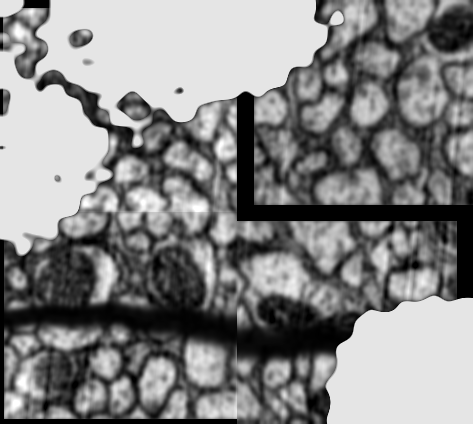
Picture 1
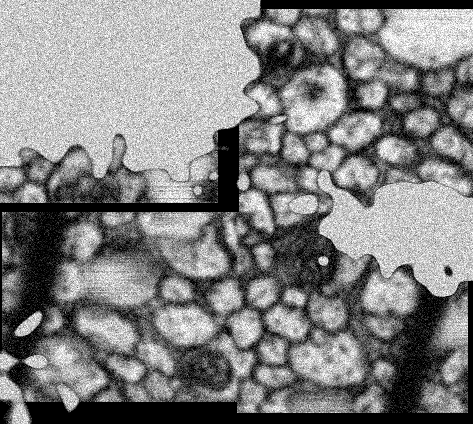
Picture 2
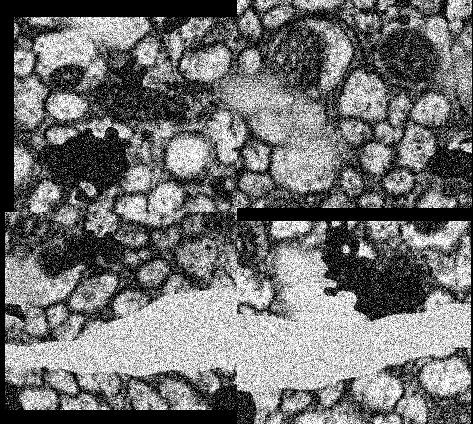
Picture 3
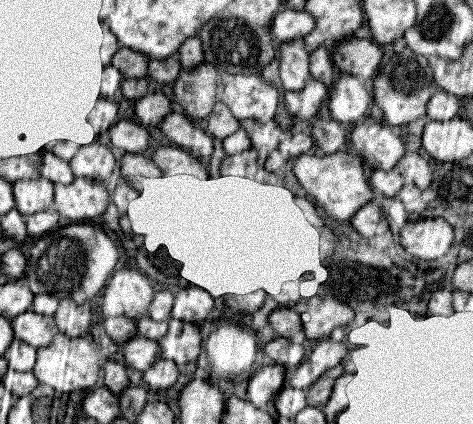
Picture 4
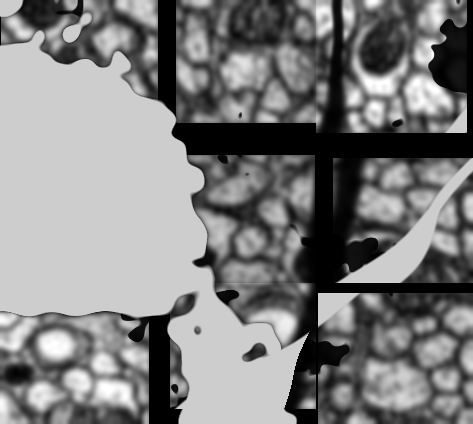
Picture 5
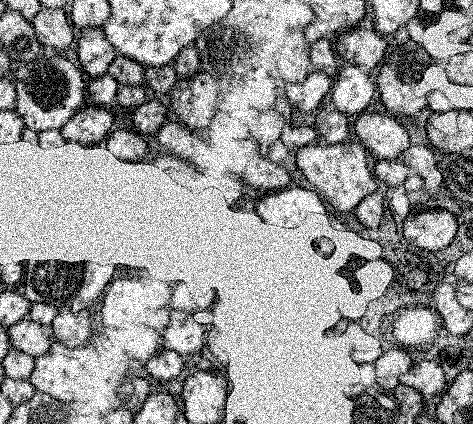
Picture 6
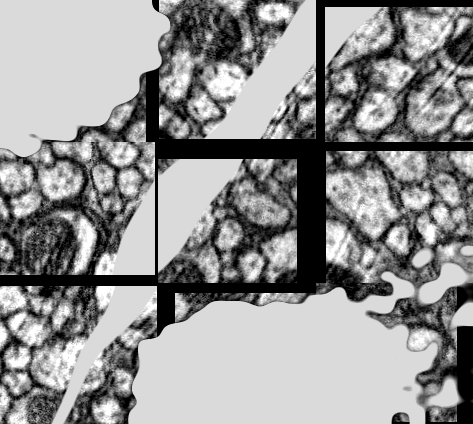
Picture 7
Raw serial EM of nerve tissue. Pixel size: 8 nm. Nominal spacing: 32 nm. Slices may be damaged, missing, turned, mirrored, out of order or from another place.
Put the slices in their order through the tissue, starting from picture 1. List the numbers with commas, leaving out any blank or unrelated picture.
1, 7, 5, 6, 4, 3, 2

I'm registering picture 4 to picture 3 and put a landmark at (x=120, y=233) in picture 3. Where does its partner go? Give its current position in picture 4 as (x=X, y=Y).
(x=118, y=58)

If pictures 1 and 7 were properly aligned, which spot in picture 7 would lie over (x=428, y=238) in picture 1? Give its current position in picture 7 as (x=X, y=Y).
(x=472, y=214)

